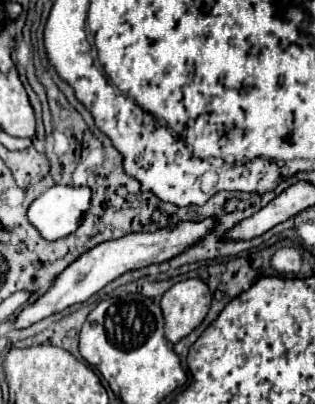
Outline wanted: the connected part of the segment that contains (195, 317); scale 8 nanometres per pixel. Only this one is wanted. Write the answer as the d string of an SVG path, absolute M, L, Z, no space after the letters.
M186 279L170 287L162 297L162 313L166 321L166 337L178 343L190 335L206 317L212 293L202 279Z

